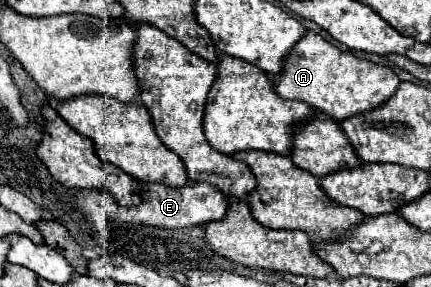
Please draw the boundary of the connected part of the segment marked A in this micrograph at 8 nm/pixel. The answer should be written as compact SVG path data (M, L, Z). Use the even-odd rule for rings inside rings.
M306 31L304 37L290 49L282 61L282 71L274 77L274 89L280 97L302 101L336 121L382 105L398 85L400 79L390 67L340 51L314 31Z

